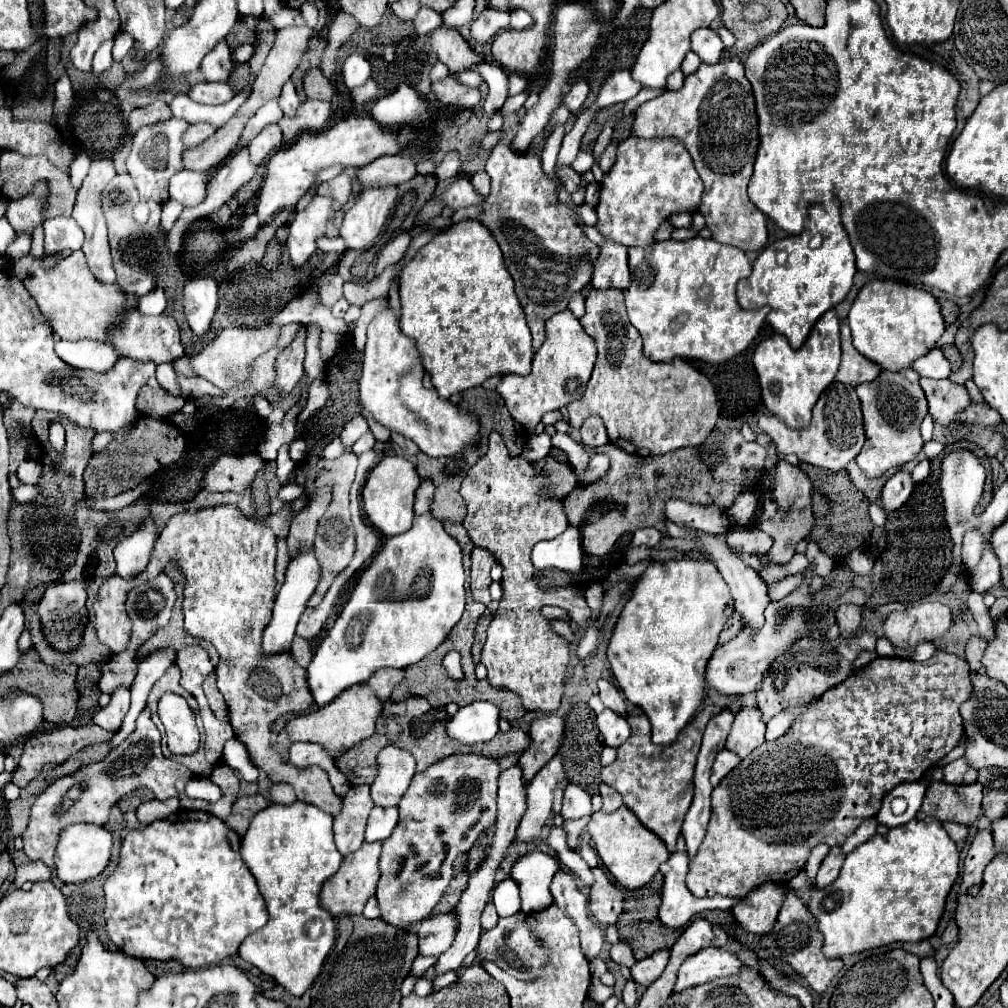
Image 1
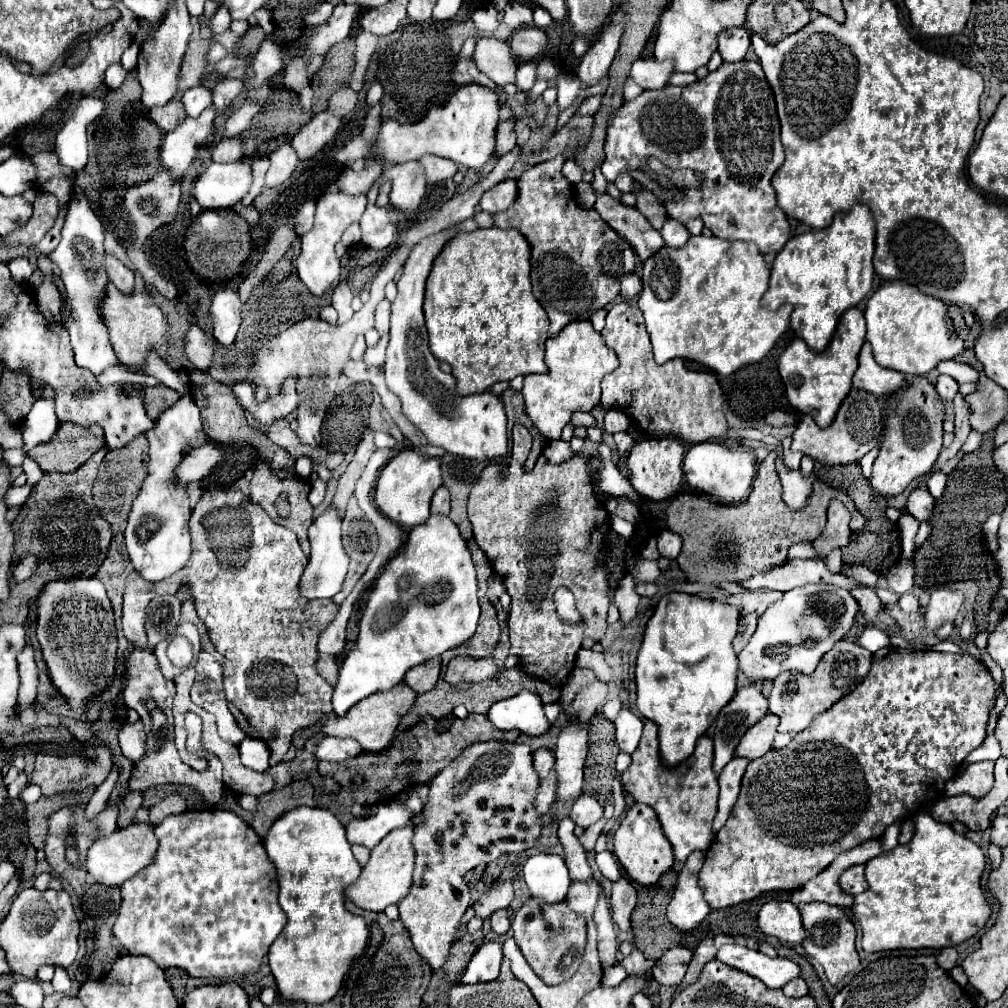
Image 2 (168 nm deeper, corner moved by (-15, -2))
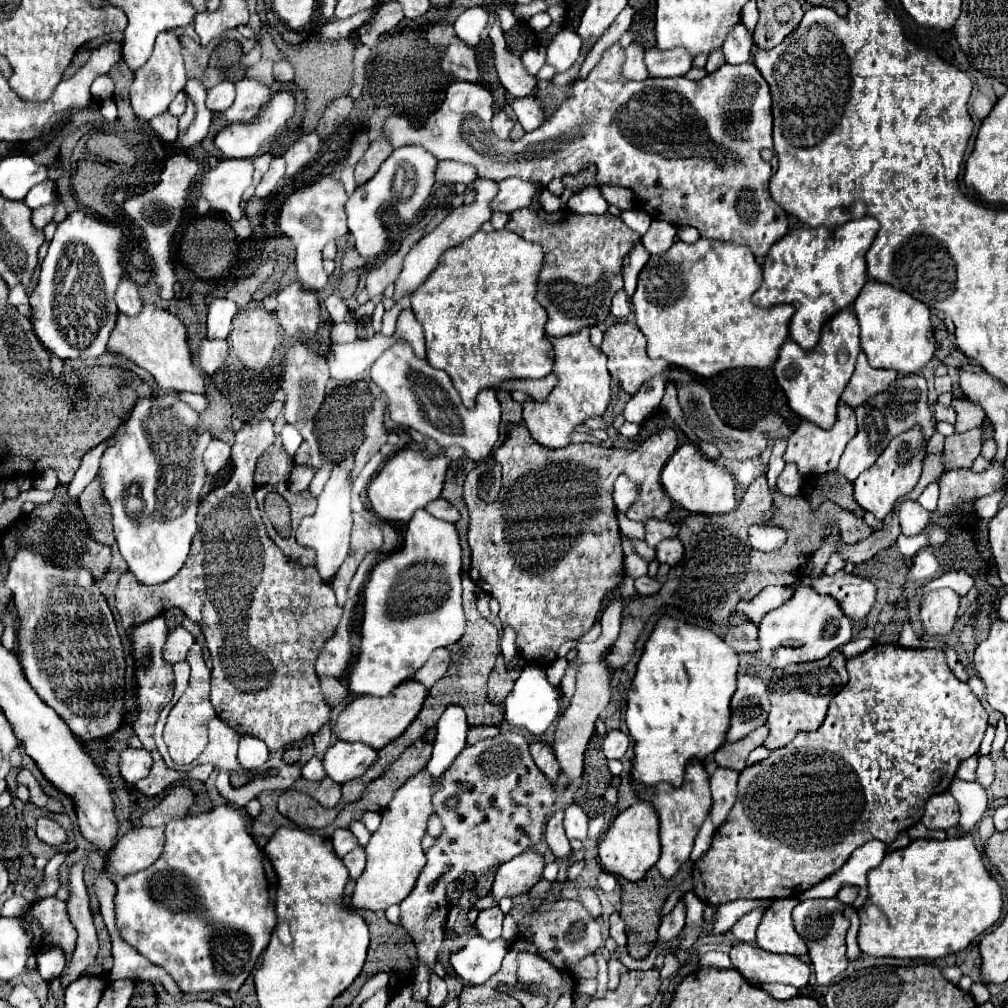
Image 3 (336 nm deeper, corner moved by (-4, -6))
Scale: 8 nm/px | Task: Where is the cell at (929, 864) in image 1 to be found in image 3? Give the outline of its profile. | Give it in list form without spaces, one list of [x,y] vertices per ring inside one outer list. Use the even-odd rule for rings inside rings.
[[[973,836],[947,840],[915,840],[907,848],[885,854],[883,862],[869,874],[869,900],[859,912],[859,948],[875,958],[943,958],[965,950],[979,934],[991,928],[1003,910],[1003,890],[989,874]]]

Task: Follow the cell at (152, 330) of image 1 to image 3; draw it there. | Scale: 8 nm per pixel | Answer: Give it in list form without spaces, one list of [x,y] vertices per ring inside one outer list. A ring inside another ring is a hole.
[[[203,340],[199,348],[199,366],[207,374],[215,374],[223,368],[229,354],[227,340]]]

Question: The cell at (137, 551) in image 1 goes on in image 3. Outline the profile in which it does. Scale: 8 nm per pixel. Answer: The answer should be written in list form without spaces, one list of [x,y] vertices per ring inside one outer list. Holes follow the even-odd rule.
[[[155,394],[151,398],[141,398],[135,402],[129,416],[117,426],[111,446],[101,456],[99,480],[101,480],[103,496],[111,506],[115,538],[121,556],[125,558],[129,570],[135,574],[135,578],[141,584],[151,586],[151,584],[161,584],[171,580],[185,564],[191,540],[197,532],[195,516],[201,500],[201,488],[207,476],[203,464],[203,452],[213,440],[213,434],[209,430],[203,432],[197,430],[197,422],[199,422],[199,414],[193,408],[189,408],[185,402],[181,402],[177,394]],[[131,496],[141,500],[141,510],[137,516],[131,516],[127,512],[127,500]]]

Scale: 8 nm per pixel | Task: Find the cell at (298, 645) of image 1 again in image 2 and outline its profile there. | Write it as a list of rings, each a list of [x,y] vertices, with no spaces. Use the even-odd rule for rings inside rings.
[[[320,654],[318,662],[316,662],[316,670],[318,674],[328,680],[328,684],[336,684],[336,672],[338,672],[338,658],[336,656],[328,656],[328,654]]]

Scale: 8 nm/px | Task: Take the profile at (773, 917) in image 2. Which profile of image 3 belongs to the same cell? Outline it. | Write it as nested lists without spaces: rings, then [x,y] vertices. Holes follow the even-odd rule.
[[[797,898],[773,900],[773,904],[763,914],[763,920],[757,928],[755,942],[759,948],[775,954],[793,954],[803,956],[809,952],[805,940],[795,932],[791,910],[797,904]]]

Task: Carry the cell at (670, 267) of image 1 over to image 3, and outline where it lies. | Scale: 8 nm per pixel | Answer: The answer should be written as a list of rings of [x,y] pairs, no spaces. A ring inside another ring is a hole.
[[[699,238],[695,244],[677,240],[665,254],[651,256],[639,274],[637,292],[631,300],[637,328],[647,338],[649,358],[663,358],[671,366],[687,368],[699,376],[713,376],[729,368],[767,368],[777,360],[781,344],[789,338],[789,320],[795,312],[791,304],[759,308],[751,302],[753,292],[761,286],[763,272],[749,248]]]

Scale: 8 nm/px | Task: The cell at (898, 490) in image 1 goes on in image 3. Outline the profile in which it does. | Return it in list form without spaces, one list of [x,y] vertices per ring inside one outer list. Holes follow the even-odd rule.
[[[903,500],[899,506],[899,524],[905,536],[917,536],[929,524],[929,512],[915,500]]]

